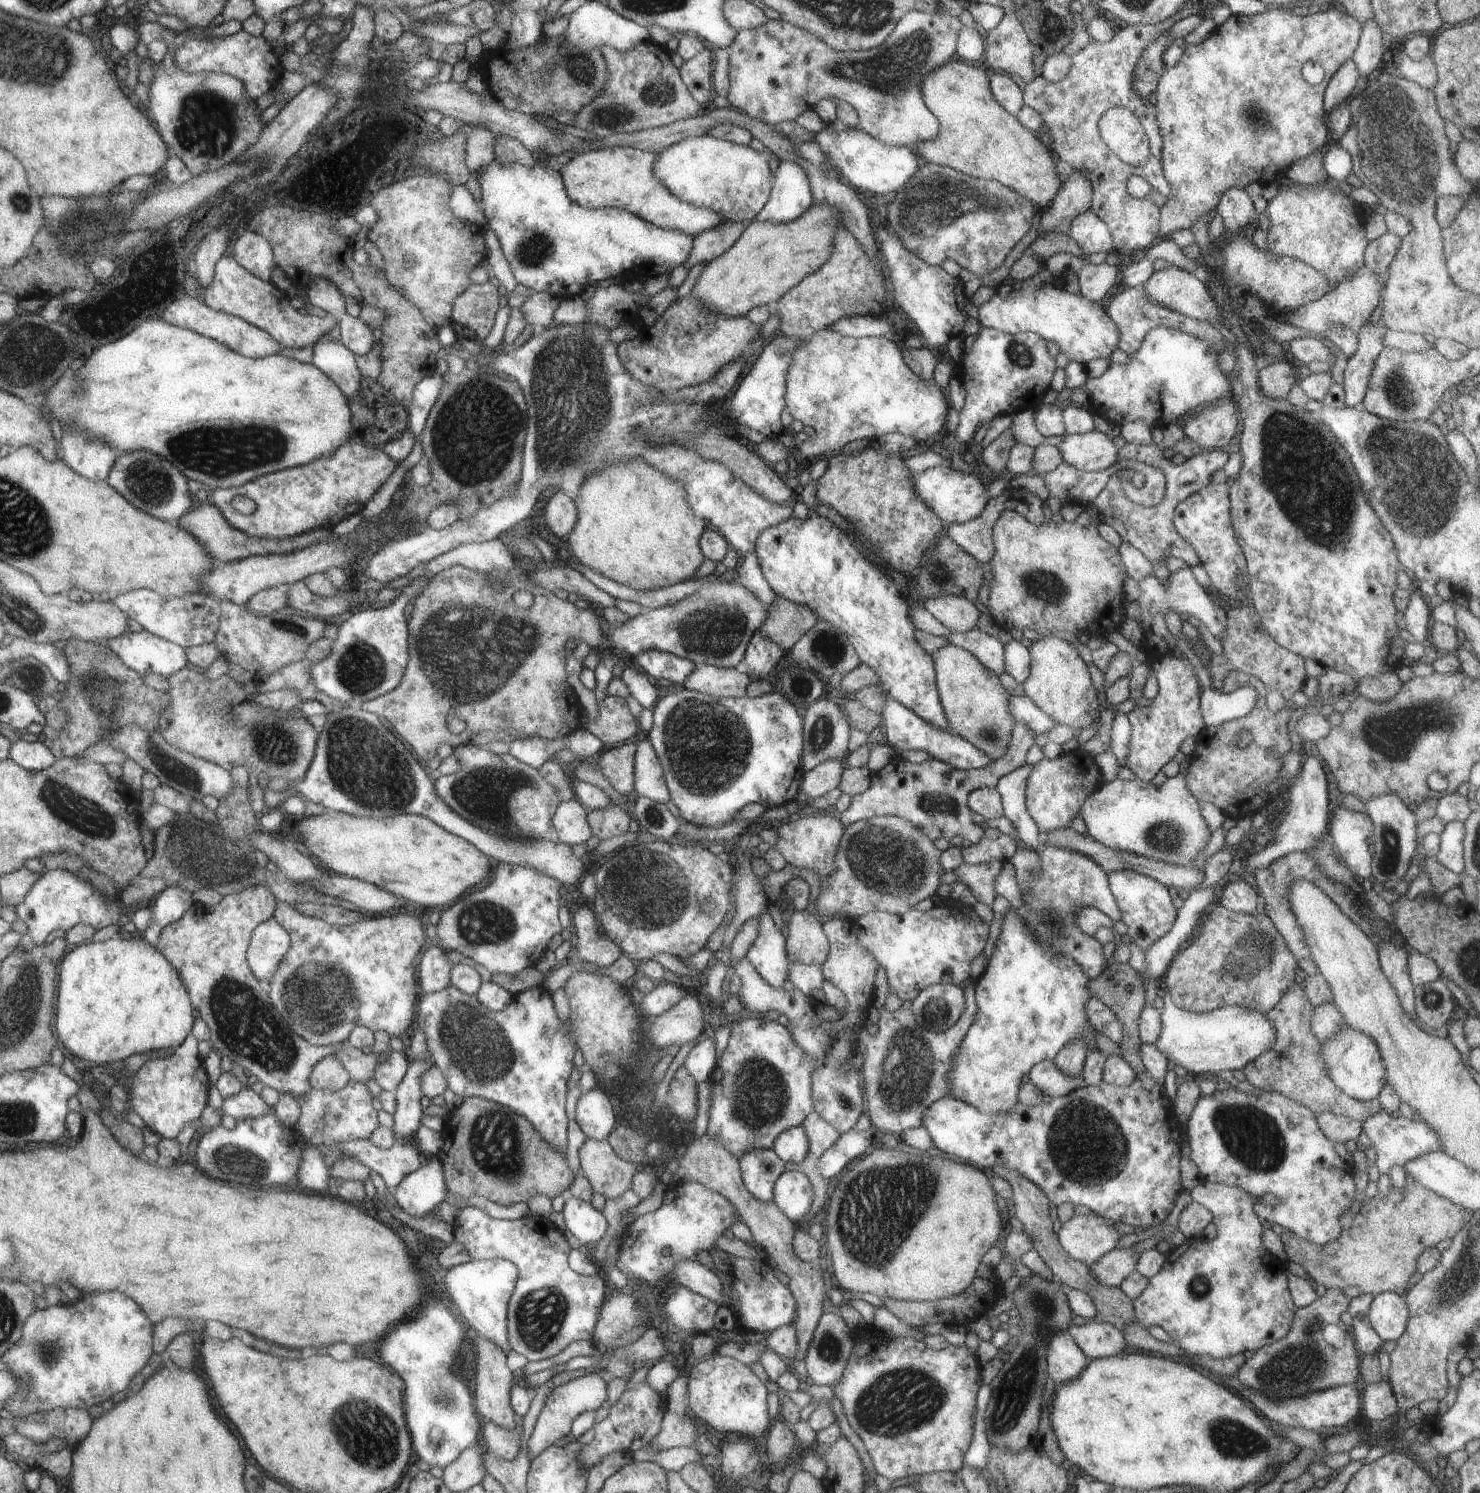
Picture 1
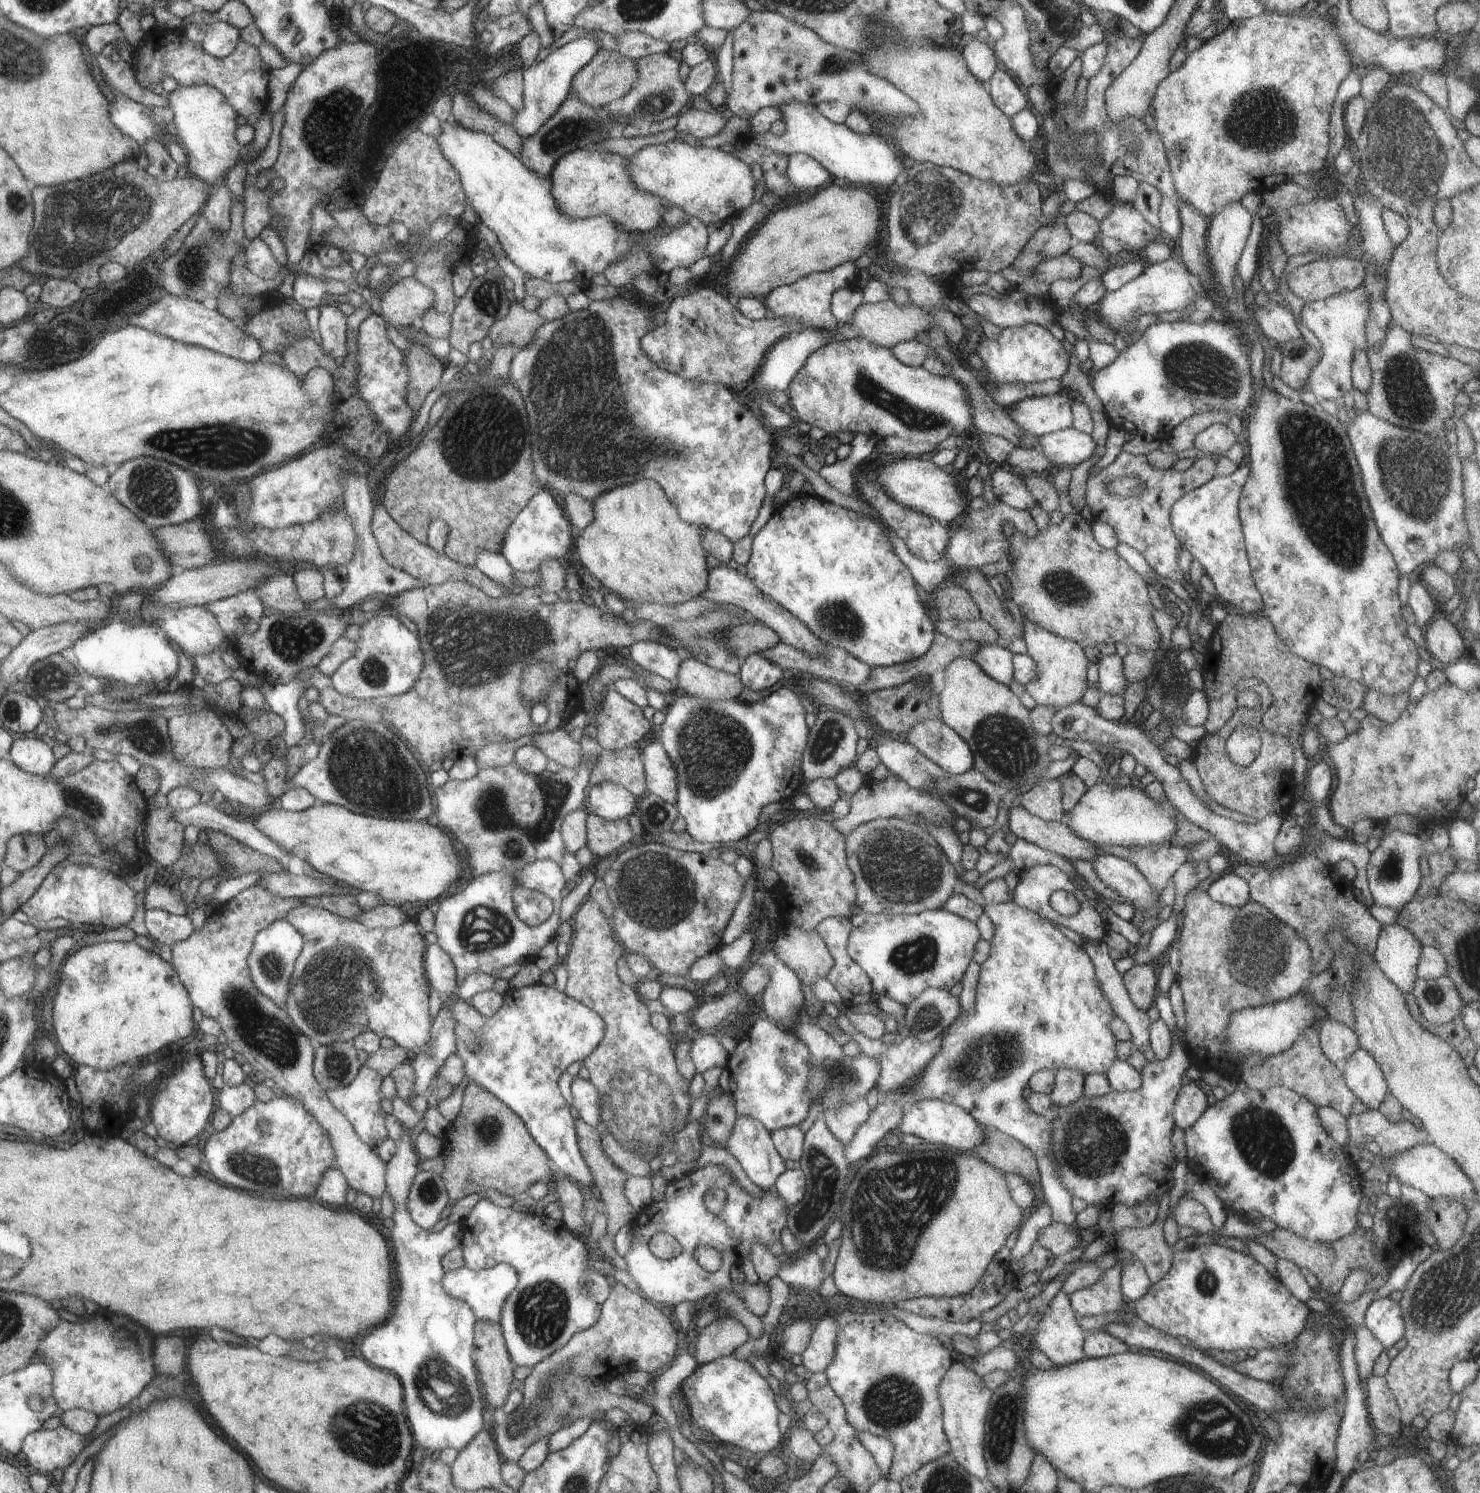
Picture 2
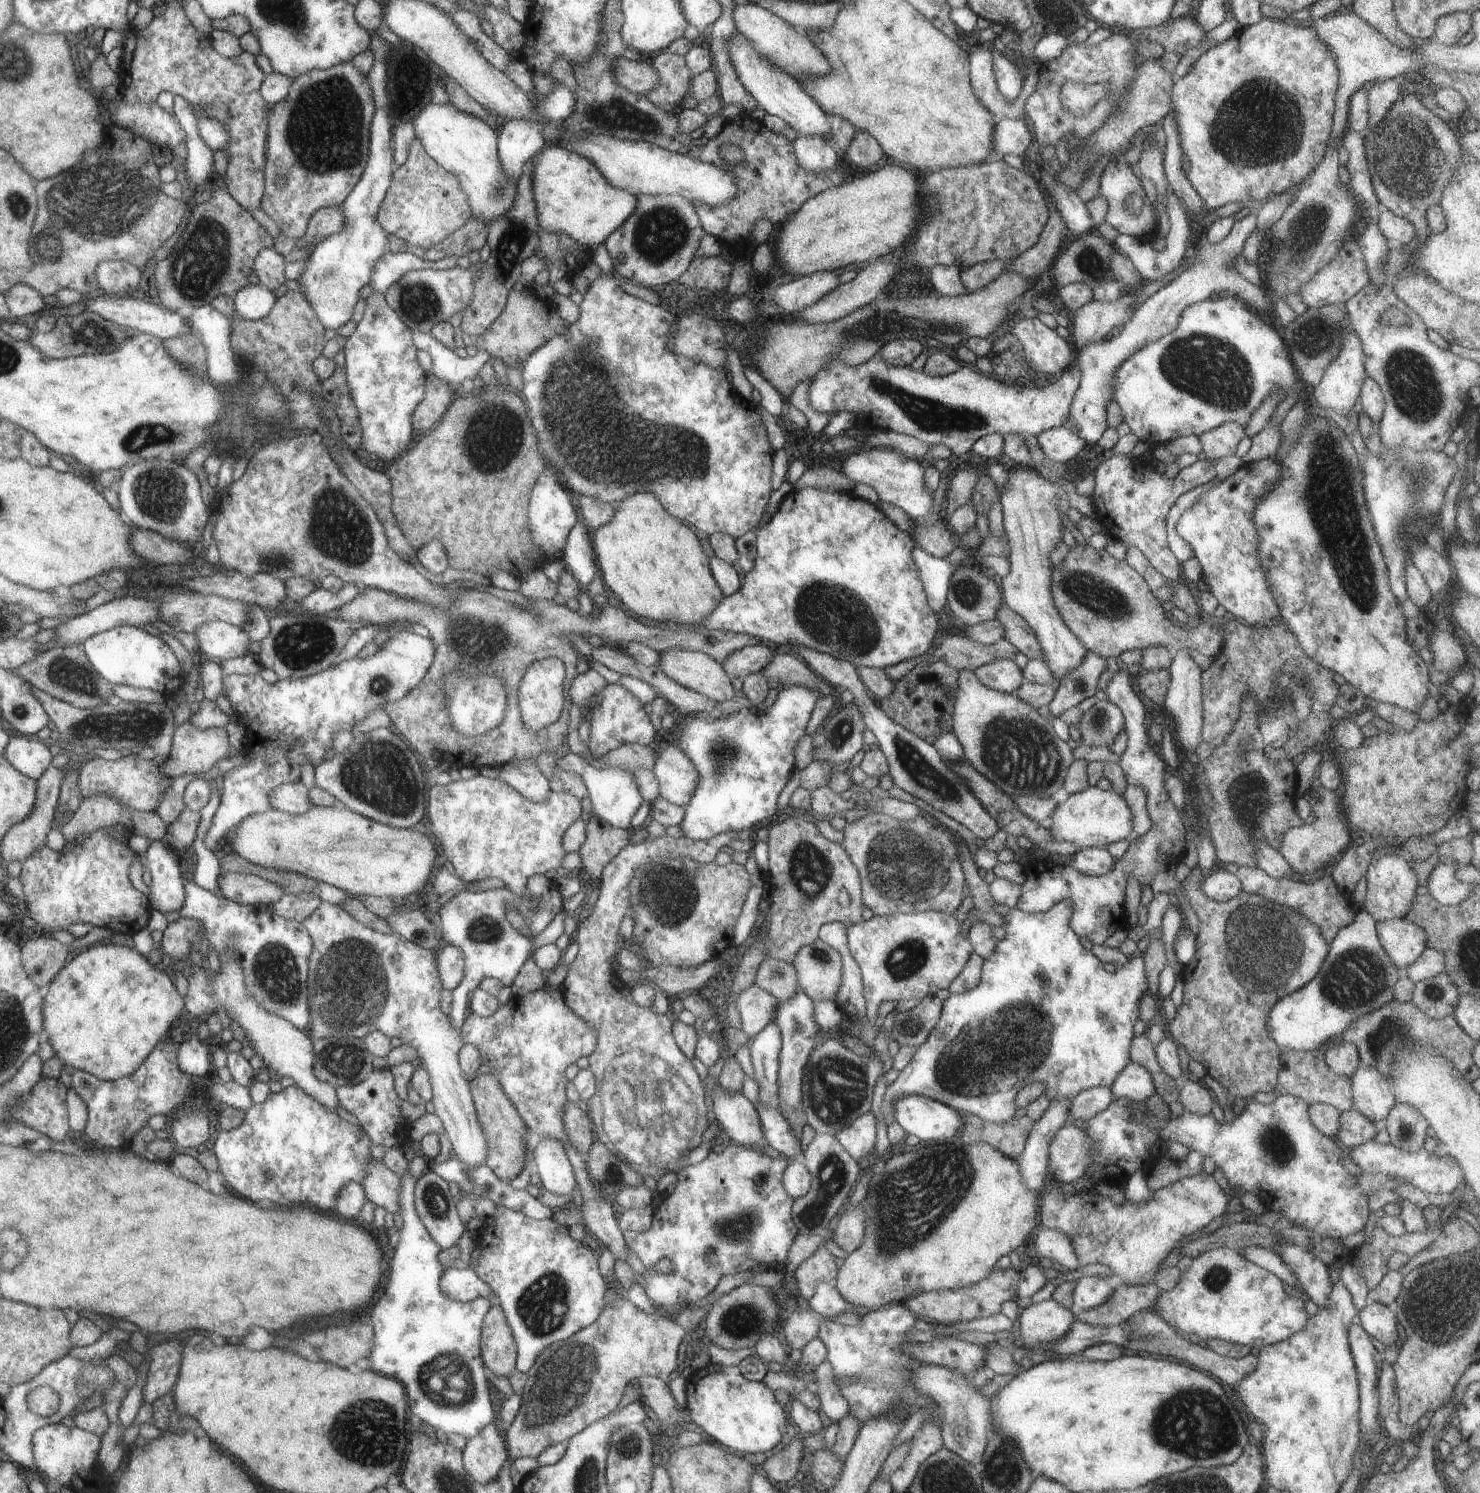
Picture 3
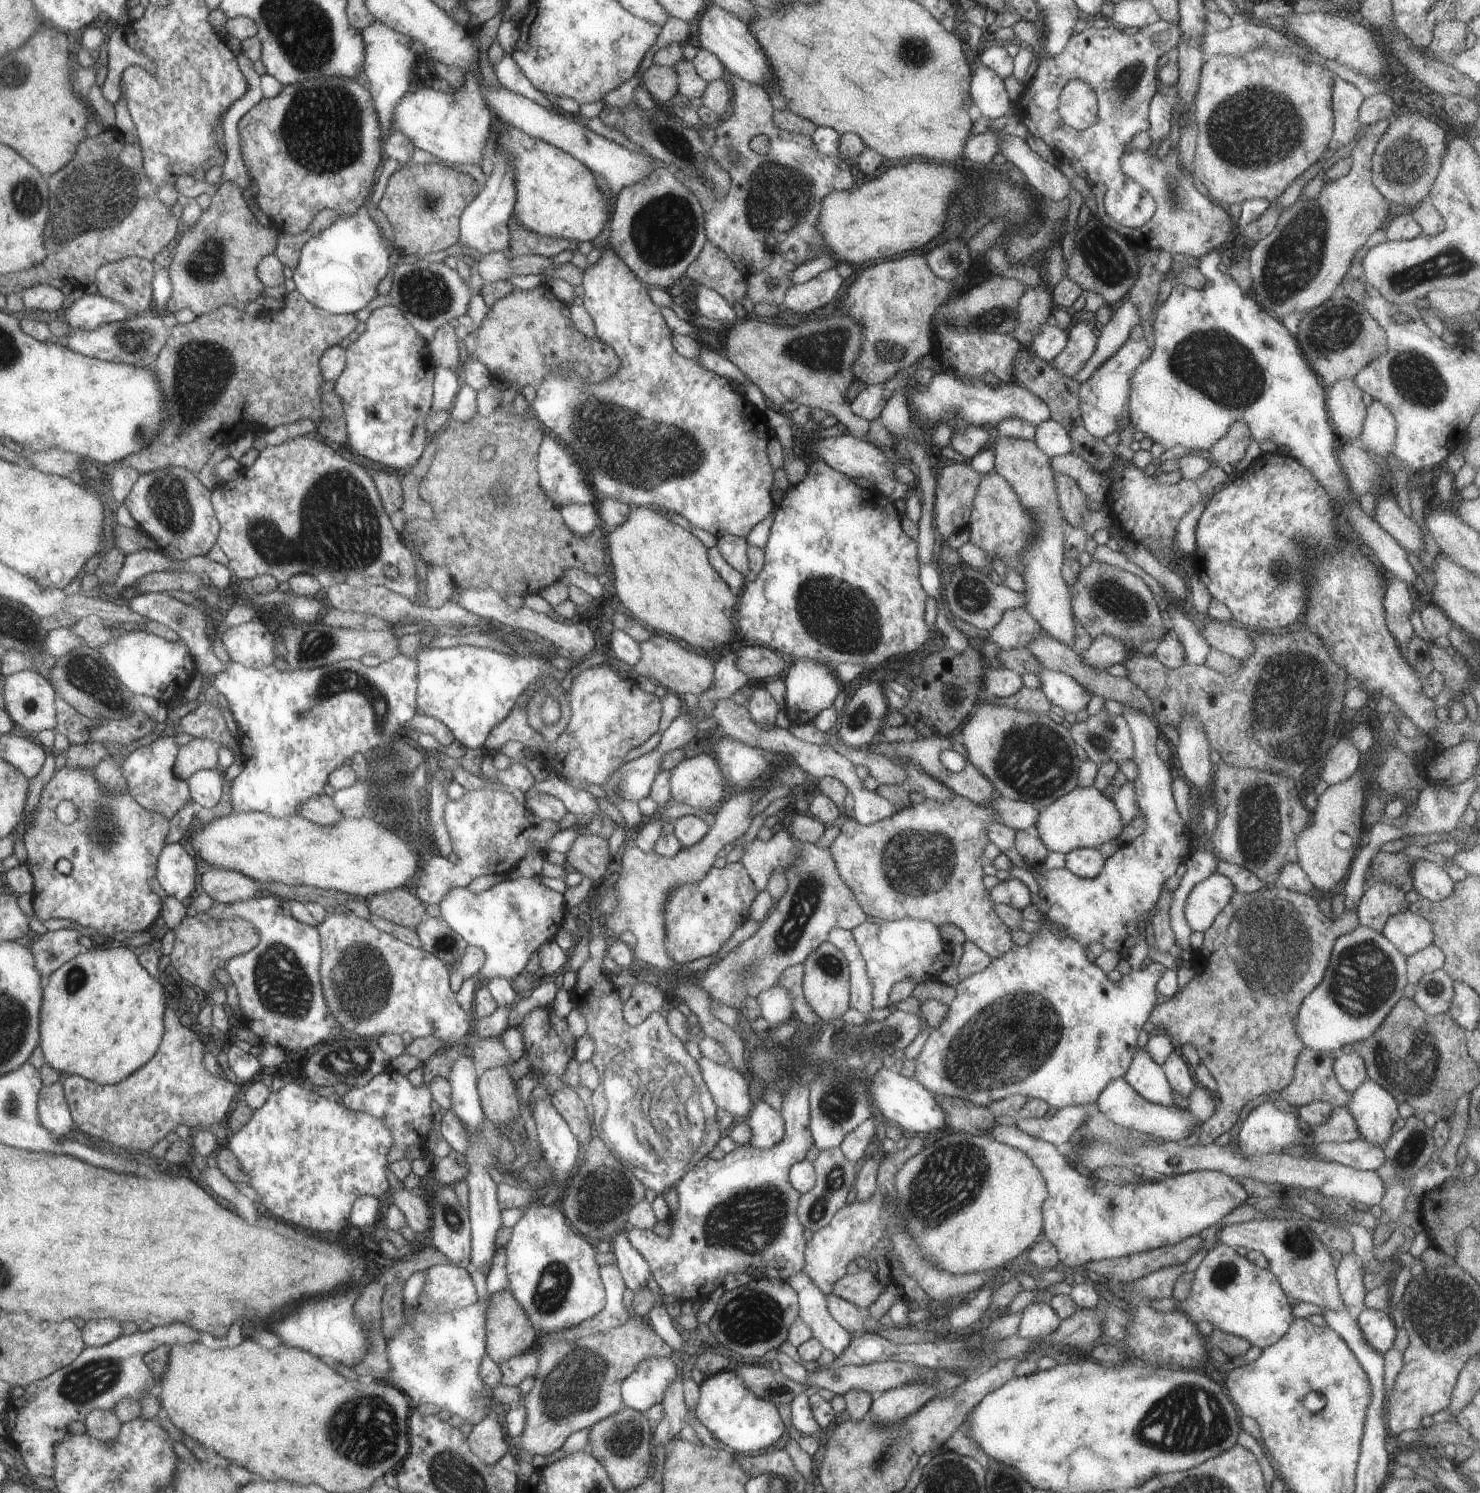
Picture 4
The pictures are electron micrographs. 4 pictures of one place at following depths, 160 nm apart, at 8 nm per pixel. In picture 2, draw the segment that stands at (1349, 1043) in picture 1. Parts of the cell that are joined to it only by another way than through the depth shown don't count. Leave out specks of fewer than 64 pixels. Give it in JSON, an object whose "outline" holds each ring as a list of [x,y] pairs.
{"outline":[[[1360,1048],[1345,1059],[1344,1066],[1341,1067],[1344,1082],[1356,1098],[1370,1111],[1378,1111],[1389,1093],[1389,1086],[1377,1060],[1364,1048]]]}

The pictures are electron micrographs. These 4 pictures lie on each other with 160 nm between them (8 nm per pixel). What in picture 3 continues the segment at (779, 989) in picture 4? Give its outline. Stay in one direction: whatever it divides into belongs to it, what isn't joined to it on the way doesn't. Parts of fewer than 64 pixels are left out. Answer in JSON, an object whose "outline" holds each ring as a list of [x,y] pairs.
{"outline":[[[753,984],[735,999],[743,1024],[741,1030],[750,1038],[774,1022],[778,1000],[760,985]]]}

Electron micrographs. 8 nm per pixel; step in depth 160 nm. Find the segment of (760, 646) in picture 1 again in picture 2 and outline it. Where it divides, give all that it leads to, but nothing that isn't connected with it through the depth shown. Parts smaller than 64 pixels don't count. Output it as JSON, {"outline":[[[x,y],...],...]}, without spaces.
{"outline":[[[760,653],[747,656],[742,661],[738,675],[744,687],[755,691],[774,687],[779,680],[785,680],[788,674]]]}

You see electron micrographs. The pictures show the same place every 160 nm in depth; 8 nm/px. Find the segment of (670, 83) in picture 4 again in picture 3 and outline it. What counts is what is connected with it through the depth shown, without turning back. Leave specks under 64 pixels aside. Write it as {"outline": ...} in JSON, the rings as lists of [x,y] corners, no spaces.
{"outline":[[[624,57],[614,64],[614,76],[630,92],[648,95],[661,83],[657,69],[646,61],[631,61]]]}

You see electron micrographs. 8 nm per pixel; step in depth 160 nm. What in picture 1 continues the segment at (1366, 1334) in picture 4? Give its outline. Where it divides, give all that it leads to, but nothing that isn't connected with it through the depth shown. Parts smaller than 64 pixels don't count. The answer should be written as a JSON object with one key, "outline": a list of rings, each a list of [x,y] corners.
{"outline":[[[1393,1292],[1376,1295],[1369,1307],[1368,1319],[1384,1343],[1397,1341],[1406,1330],[1409,1319],[1405,1298]]]}

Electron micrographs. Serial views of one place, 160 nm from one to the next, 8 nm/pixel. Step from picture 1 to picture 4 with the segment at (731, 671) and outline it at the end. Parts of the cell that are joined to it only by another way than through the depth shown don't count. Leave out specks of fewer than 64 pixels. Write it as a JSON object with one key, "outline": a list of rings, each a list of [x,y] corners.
{"outline":[[[654,635],[652,639],[638,644],[641,648],[641,660],[631,668],[628,673],[630,678],[646,676],[658,686],[664,687],[668,692],[676,694],[680,698],[683,698],[686,692],[699,695],[701,692],[708,690],[714,680],[715,663],[706,656],[690,652],[688,646],[681,642],[668,640],[661,635]]]}

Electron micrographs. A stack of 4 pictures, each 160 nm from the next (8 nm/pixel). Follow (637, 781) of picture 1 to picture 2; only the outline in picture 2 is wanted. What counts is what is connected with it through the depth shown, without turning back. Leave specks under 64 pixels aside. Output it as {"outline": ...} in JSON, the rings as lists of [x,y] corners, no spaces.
{"outline":[[[660,740],[648,744],[641,754],[648,793],[659,796],[670,804],[677,802],[679,774]]]}

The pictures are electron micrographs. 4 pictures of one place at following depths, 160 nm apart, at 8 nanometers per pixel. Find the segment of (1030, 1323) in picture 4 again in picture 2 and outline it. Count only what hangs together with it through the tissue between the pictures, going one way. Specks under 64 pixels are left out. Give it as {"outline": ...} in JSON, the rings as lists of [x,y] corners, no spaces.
{"outline":[[[1059,1290],[1053,1299],[1046,1303],[1043,1310],[1045,1313],[1032,1326],[1034,1346],[1046,1354],[1054,1366],[1069,1365],[1082,1360],[1085,1357],[1083,1344],[1086,1340],[1087,1331],[1080,1327],[1078,1315],[1071,1307],[1069,1296],[1064,1291]]]}

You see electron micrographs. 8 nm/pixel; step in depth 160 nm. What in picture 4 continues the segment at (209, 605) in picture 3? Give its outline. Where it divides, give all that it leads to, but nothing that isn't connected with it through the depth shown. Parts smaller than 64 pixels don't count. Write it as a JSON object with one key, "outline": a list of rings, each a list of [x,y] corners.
{"outline":[[[168,592],[136,595],[128,602],[127,606],[136,614],[144,616],[144,618],[149,618],[150,621],[155,620],[156,622],[160,622],[160,624],[164,624],[164,626],[168,626],[168,628],[175,630],[178,636],[180,636],[180,640],[187,642],[195,667],[203,675],[212,677],[224,670],[226,663],[223,663],[214,654],[215,651],[212,642],[210,642],[206,633],[206,616],[199,609],[174,599],[174,597],[168,595]]]}

